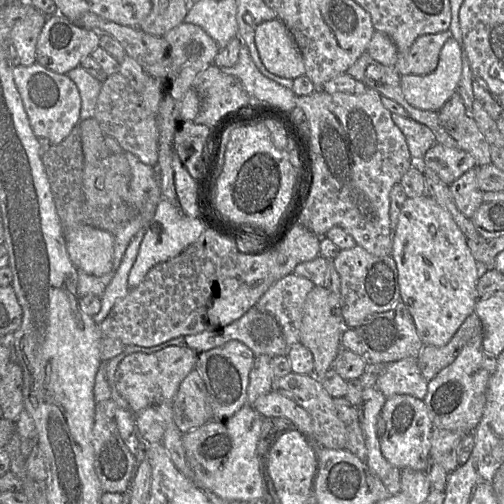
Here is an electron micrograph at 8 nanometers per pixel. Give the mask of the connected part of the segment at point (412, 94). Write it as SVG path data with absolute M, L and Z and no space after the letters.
M451 37L441 50L435 71L427 75L401 75L402 92L413 106L439 112L458 90L462 68L462 47Z

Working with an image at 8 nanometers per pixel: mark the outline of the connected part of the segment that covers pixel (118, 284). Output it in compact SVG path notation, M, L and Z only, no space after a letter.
M144 227L136 233L135 237L132 239L131 243L126 249L124 257L115 273L115 276L105 288L101 296L101 310L98 314L93 316L93 319L97 324L106 319L117 300L125 297L130 291L128 286L128 277L137 259L140 245L146 230L146 227Z

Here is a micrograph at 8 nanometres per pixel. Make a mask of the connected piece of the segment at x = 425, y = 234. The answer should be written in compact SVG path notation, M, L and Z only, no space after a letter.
M433 196L408 197L405 200L394 233L392 256L398 269L402 301L408 306L424 345L447 345L475 310L478 301L476 287L483 267L474 258L467 240L452 215Z

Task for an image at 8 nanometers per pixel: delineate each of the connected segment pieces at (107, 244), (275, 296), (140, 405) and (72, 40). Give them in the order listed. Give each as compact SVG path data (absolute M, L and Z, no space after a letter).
M82 225L65 230L69 257L79 271L102 276L113 269L114 236L108 231Z
M289 274L272 285L255 306L275 318L289 348L300 343L303 306L314 287L309 279Z
M170 346L154 353L137 352L125 357L116 371L116 387L122 397L129 403L133 413L161 404L172 403L178 393L183 379L196 367L199 353L187 346Z
M55 13L48 16L36 45L36 62L58 74L67 74L79 66L84 58L100 47L100 33L86 29L70 21L66 16Z

